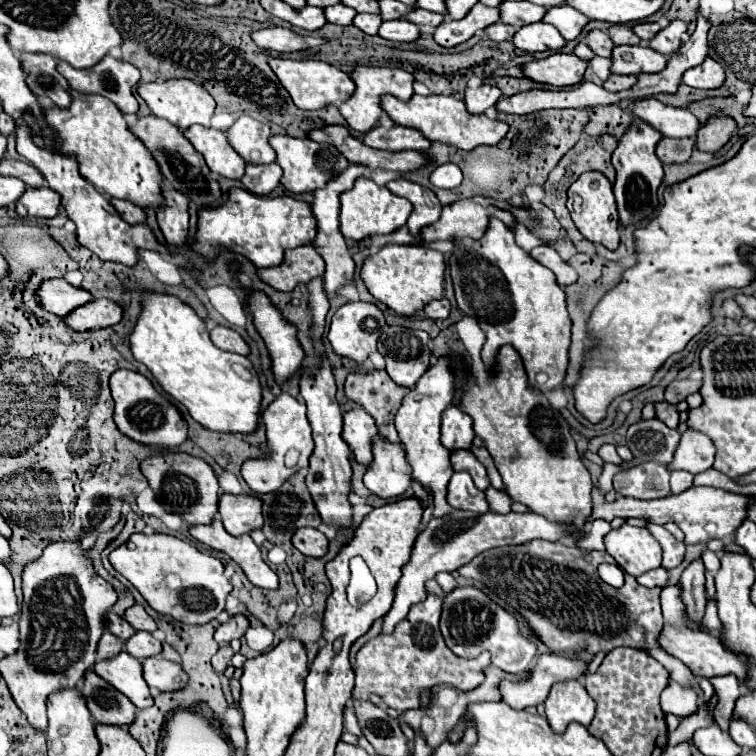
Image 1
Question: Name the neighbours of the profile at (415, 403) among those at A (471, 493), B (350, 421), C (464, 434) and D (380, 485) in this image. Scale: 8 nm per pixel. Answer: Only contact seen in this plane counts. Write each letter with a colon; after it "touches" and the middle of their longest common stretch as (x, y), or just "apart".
A: touches (446, 492)
B: apart
C: touches (440, 432)
D: touches (406, 461)

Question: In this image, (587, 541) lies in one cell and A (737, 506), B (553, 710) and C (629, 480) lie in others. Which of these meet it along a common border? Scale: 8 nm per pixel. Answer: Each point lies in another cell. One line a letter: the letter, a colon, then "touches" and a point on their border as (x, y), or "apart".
A: touches (598, 519)
B: apart
C: apart

